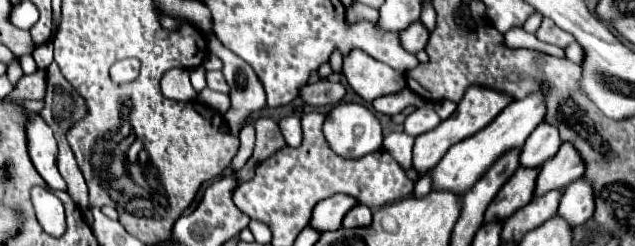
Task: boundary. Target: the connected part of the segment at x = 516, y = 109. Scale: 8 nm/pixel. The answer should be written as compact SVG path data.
M544 91L530 93L528 97L510 103L488 127L484 127L476 135L456 143L452 149L448 149L444 159L432 171L434 189L448 189L448 191L454 191L458 195L468 191L480 179L480 175L492 165L494 159L498 159L500 155L504 155L504 151L508 151L512 147L524 145L528 135L542 123L544 115L546 115L544 111L546 111Z

